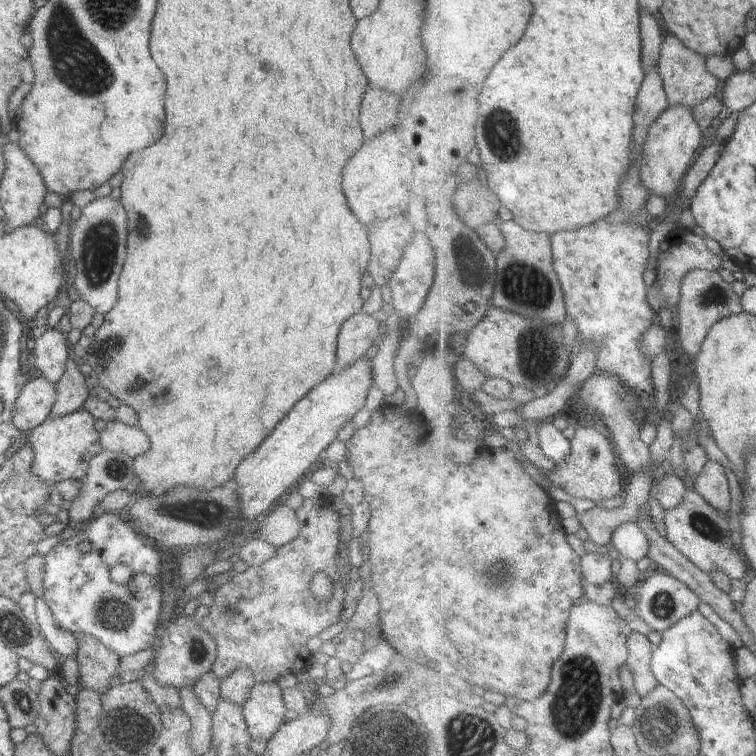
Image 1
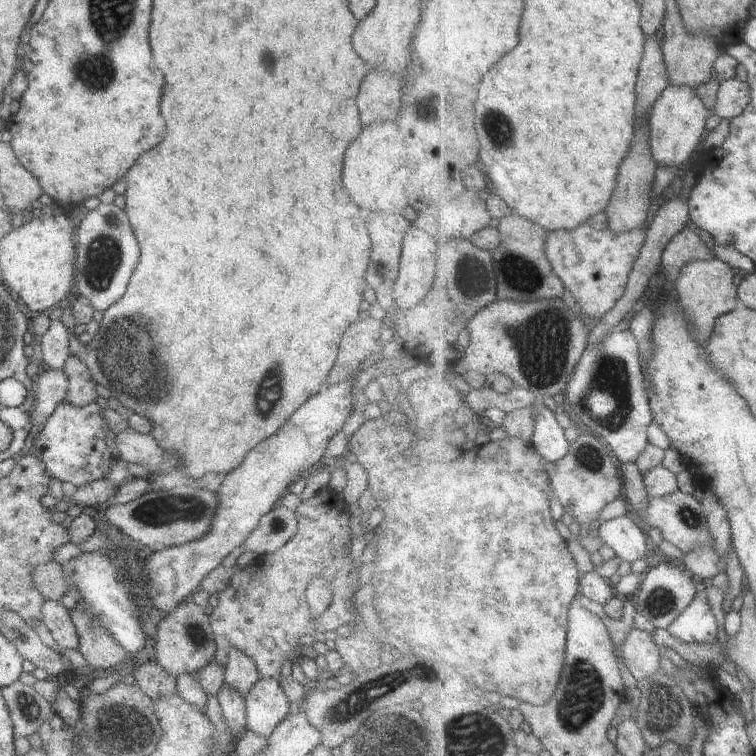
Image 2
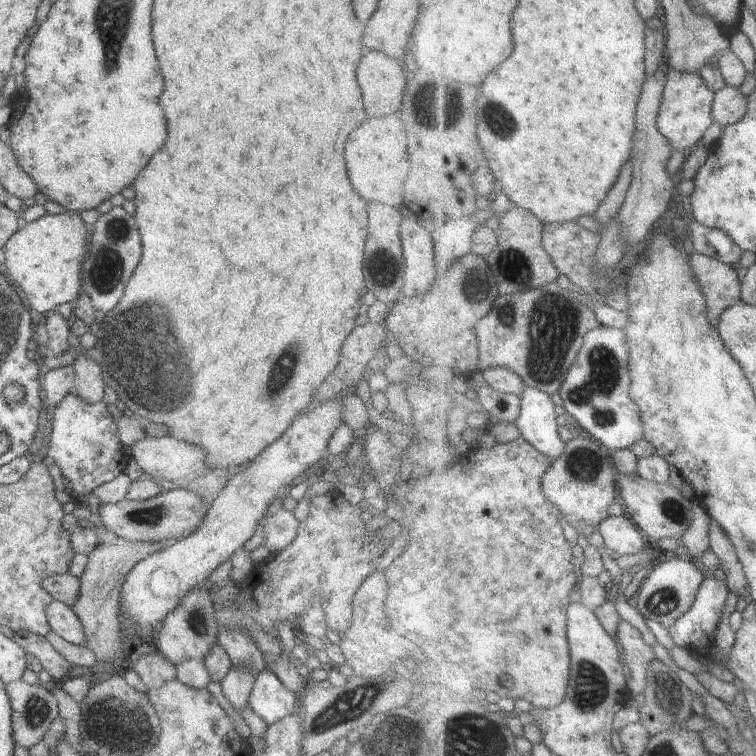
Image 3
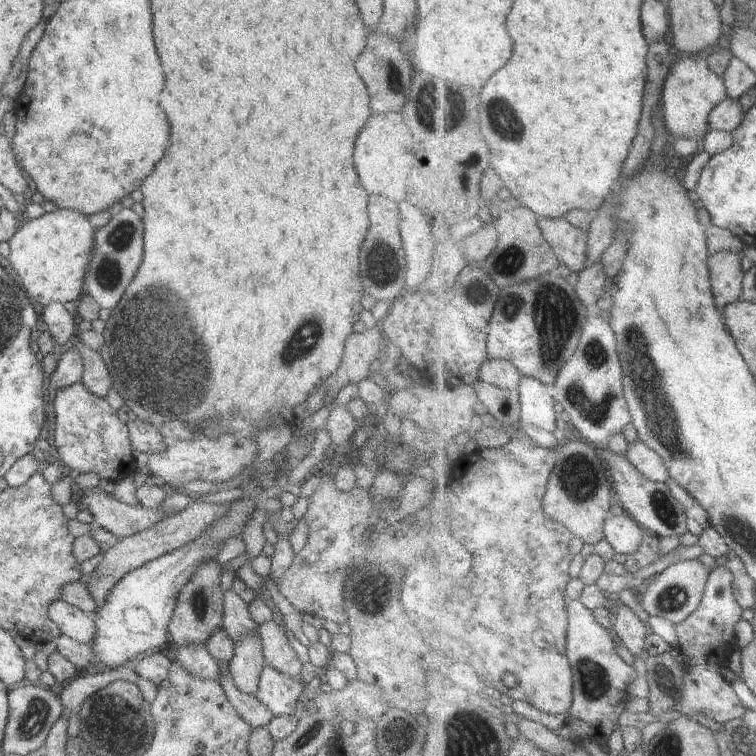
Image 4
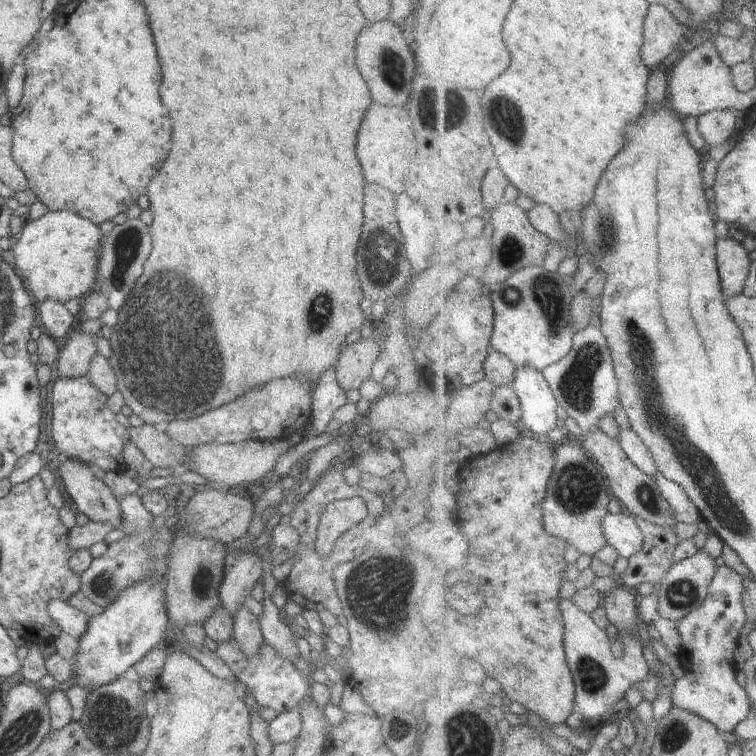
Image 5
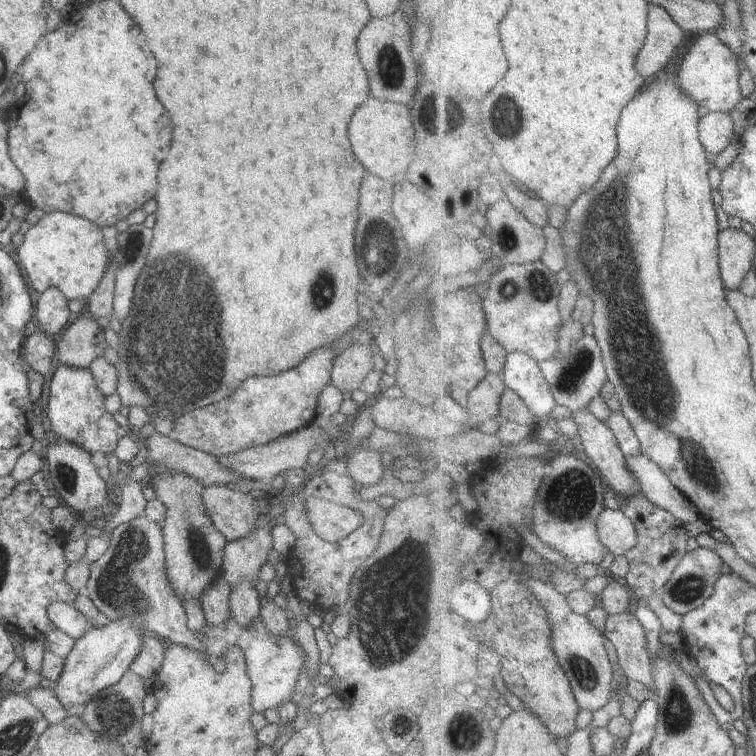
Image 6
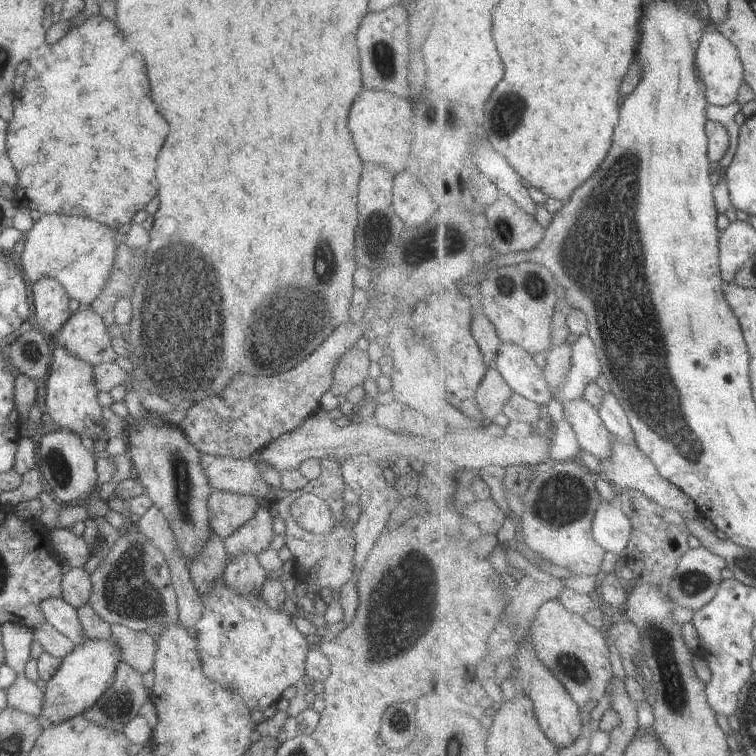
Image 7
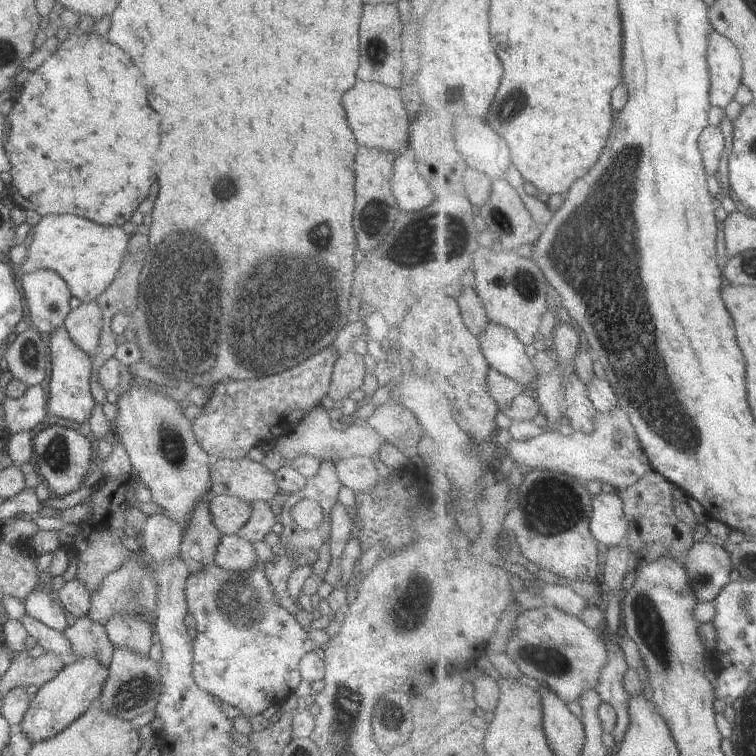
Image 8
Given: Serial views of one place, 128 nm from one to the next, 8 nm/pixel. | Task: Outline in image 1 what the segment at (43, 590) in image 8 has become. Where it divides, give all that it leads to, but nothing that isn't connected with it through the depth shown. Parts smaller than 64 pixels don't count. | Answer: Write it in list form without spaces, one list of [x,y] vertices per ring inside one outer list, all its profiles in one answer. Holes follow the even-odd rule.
[[[35,597],[35,615],[39,622],[41,635],[49,642],[52,652],[60,660],[62,658],[75,658],[78,650],[76,637],[66,629],[59,627],[53,612],[46,601]]]

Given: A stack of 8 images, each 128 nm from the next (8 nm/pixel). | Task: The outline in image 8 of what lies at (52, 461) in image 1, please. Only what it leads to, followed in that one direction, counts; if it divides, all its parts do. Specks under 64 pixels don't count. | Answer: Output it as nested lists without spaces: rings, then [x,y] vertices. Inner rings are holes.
[[[63,326],[51,332],[49,347],[52,368],[50,368],[50,396],[47,399],[48,412],[62,420],[66,418],[66,420],[72,420],[72,422],[89,420],[90,414],[97,404],[90,390],[91,356],[81,350]]]

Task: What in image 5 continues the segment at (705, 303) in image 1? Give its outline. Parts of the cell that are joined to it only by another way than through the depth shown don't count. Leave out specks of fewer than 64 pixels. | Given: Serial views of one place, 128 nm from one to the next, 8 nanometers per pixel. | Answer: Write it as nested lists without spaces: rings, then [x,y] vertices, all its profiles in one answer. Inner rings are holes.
[[[733,237],[719,239],[717,247],[724,296],[732,299],[732,296],[745,292],[753,261],[744,243],[737,242]]]

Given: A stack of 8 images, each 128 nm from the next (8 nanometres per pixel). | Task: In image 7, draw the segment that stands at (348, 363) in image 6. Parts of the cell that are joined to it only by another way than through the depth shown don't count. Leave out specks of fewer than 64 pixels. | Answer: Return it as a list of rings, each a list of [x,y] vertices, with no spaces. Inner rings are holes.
[[[356,347],[350,349],[338,363],[333,372],[331,384],[332,394],[336,396],[347,395],[352,388],[365,382],[369,377],[370,357],[366,351]]]

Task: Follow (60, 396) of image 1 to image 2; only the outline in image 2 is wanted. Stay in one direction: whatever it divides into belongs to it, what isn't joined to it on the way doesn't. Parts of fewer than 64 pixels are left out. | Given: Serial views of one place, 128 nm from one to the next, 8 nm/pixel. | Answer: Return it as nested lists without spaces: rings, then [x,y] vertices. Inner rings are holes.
[[[74,353],[69,355],[62,369],[64,374],[67,376],[69,386],[64,401],[75,404],[79,407],[96,402],[95,400],[99,396],[95,389],[97,383],[91,377],[89,368],[77,356],[75,356]]]

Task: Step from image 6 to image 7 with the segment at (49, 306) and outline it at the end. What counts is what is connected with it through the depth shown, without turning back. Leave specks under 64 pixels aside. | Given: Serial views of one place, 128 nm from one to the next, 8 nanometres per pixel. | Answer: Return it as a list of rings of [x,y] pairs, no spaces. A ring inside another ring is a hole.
[[[42,277],[32,285],[32,296],[34,296],[32,304],[34,304],[34,316],[39,329],[48,337],[58,334],[72,313],[68,308],[70,298],[66,289],[54,277]]]

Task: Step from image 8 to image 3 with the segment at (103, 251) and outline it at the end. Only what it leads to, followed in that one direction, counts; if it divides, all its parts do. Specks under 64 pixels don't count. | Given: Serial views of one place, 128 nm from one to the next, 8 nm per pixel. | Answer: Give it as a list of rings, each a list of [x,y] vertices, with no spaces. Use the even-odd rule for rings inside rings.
[[[79,213],[47,214],[18,229],[3,246],[7,277],[26,294],[31,308],[48,313],[59,304],[73,304],[81,290],[81,266],[89,249],[90,227]]]

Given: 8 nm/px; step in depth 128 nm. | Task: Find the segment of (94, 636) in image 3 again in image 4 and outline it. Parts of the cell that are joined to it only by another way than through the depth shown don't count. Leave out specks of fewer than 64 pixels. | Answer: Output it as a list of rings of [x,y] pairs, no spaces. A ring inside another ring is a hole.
[[[202,500],[192,501],[185,509],[173,515],[160,519],[153,527],[144,529],[129,537],[119,538],[118,542],[105,546],[102,549],[104,557],[90,575],[91,582],[86,586],[94,597],[97,606],[103,605],[109,592],[114,585],[129,572],[153,561],[166,553],[182,548],[190,541],[196,540],[207,529],[210,529],[217,521],[227,516],[229,512],[229,503],[211,503]]]

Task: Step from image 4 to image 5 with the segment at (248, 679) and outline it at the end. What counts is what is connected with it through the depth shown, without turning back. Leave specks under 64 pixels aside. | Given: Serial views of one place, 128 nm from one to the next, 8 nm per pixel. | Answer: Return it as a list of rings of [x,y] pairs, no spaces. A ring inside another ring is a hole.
[[[244,603],[233,616],[233,637],[239,642],[246,657],[259,651],[264,642],[259,617],[254,615]]]

